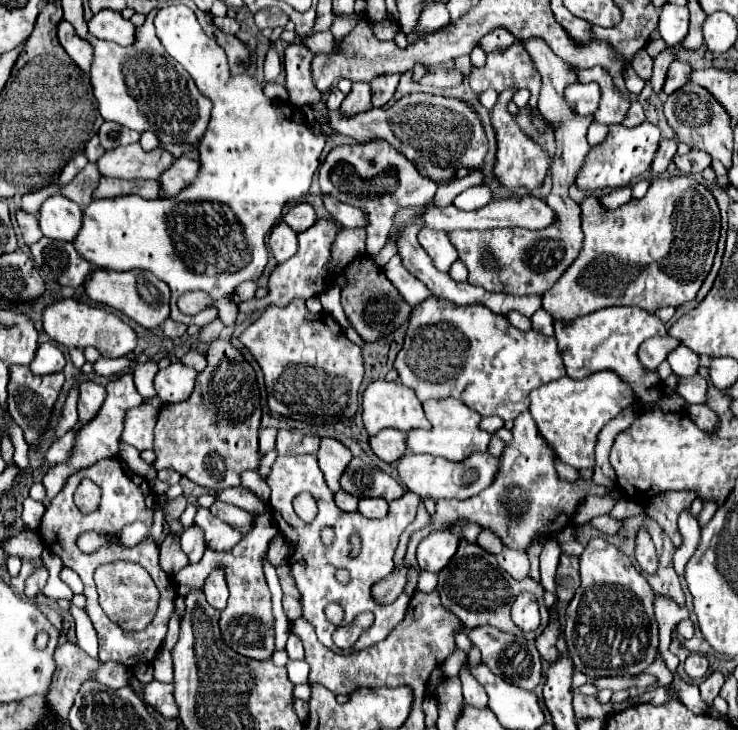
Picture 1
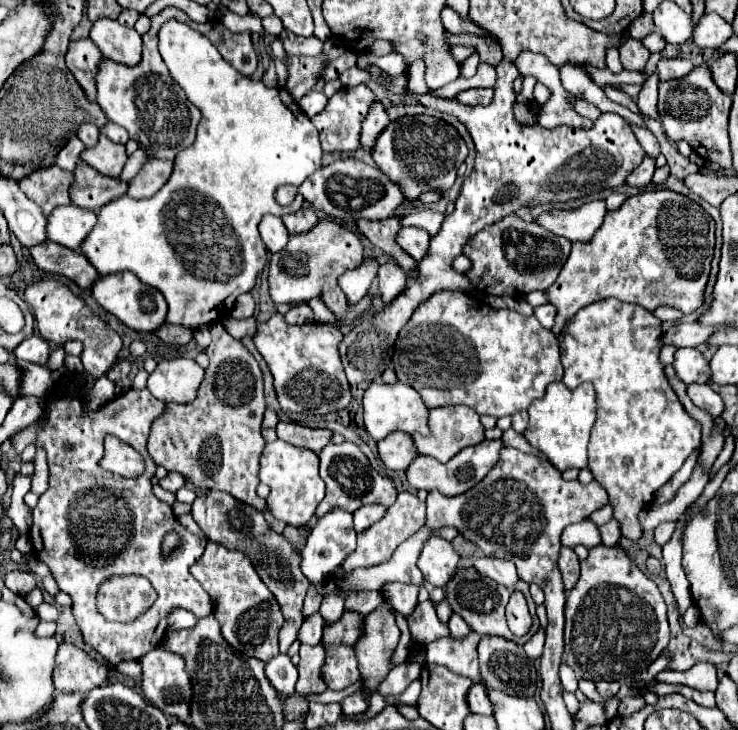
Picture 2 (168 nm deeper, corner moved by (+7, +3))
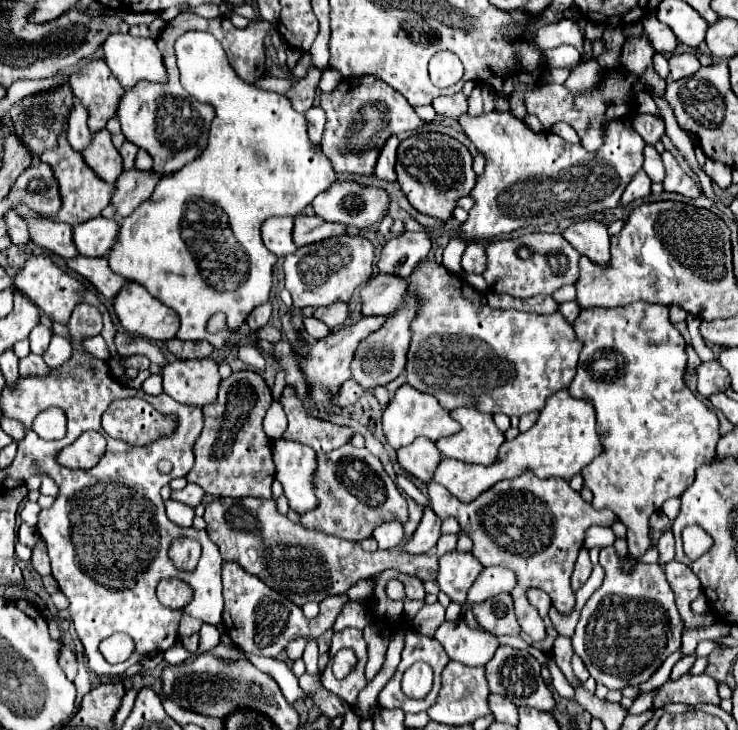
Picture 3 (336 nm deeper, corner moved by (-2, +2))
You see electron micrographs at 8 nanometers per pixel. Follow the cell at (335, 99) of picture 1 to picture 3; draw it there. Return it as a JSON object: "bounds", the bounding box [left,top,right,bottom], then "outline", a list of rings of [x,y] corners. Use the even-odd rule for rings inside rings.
{"bounds":[306,105,326,147],"outline":[[[316,105],[316,107],[310,107],[310,109],[306,111],[308,137],[310,137],[310,141],[314,141],[314,145],[318,145],[318,147],[320,147],[324,123],[326,123],[326,115],[324,115],[324,111],[322,111],[318,105]]]}

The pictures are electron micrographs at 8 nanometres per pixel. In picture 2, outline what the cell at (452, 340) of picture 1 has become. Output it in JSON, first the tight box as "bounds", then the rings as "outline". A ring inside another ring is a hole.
{"bounds":[393,292,563,418],"outline":[[[437,292],[417,306],[405,328],[397,336],[393,350],[393,368],[399,382],[413,386],[427,408],[465,404],[477,414],[495,418],[527,410],[529,404],[545,394],[551,382],[563,378],[559,360],[559,342],[551,330],[541,328],[535,316],[521,316],[515,310],[495,310],[477,296],[465,292]]]}

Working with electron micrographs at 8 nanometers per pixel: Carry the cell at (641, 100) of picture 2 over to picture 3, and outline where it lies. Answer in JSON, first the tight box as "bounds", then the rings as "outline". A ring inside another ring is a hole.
{"bounds":[630,115,664,145],"outline":[[[654,115],[632,117],[630,123],[632,123],[634,131],[644,139],[646,145],[656,145],[660,141],[660,137],[664,135],[664,121]]]}

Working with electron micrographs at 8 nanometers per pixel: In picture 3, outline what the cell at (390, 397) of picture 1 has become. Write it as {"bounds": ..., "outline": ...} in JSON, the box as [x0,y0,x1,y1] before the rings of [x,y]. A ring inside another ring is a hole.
{"bounds":[382,383,460,449],"outline":[[[408,383],[402,385],[394,393],[394,399],[388,403],[388,407],[384,411],[382,425],[384,425],[386,439],[394,449],[410,445],[416,437],[428,437],[432,441],[438,441],[442,437],[450,437],[450,435],[460,431],[460,425],[450,417],[450,411],[440,407],[440,403],[432,395],[418,391]]]}

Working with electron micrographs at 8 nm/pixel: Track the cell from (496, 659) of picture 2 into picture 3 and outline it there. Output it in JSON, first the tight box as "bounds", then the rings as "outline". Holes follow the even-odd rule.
{"bounds":[486,645,556,711],"outline":[[[500,645],[496,655],[486,663],[486,679],[488,679],[488,687],[492,693],[498,693],[498,695],[514,701],[514,705],[518,705],[518,707],[526,705],[526,707],[532,707],[538,711],[552,711],[556,707],[552,693],[548,691],[548,687],[544,685],[544,681],[540,677],[540,663],[528,651]]]}

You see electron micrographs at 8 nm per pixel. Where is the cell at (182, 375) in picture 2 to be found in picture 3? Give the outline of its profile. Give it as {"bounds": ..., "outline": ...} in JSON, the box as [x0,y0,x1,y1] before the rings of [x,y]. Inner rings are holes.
{"bounds":[162,359,222,407],"outline":[[[176,359],[164,367],[162,379],[166,395],[180,403],[196,407],[212,403],[222,381],[218,373],[218,363],[214,359]]]}

